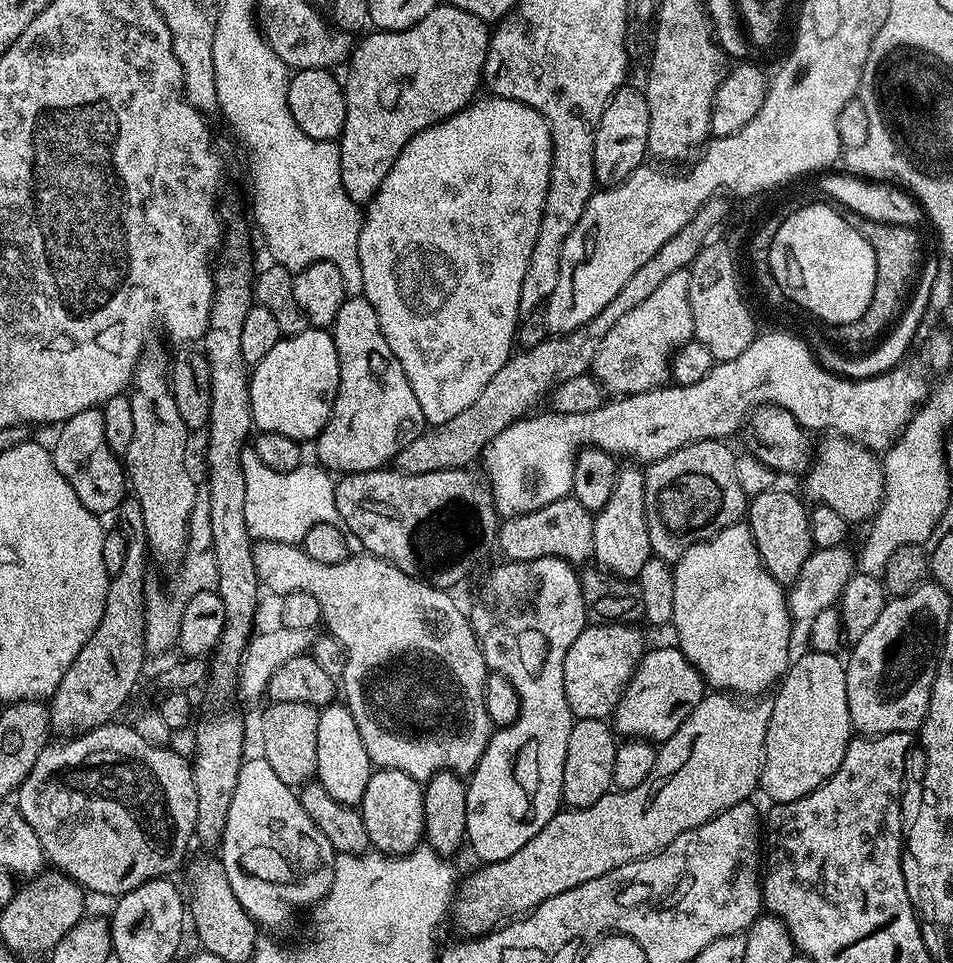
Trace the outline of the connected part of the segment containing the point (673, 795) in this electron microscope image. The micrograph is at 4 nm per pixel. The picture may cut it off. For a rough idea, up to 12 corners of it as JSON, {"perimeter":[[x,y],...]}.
{"perimeter":[[709,691],[629,792],[458,888],[463,935],[653,856],[757,791],[771,699]]}

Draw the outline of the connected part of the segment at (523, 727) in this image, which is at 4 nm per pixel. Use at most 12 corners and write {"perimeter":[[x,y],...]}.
{"perimeter":[[507,561],[468,614],[518,691],[520,736],[574,723],[565,656],[588,625],[577,569]]}

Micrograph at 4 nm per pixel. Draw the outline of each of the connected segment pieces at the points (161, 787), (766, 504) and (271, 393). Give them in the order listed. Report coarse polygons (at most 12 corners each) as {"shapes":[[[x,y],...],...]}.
{"shapes":[[[109,722],[49,743],[18,807],[119,898],[194,844],[189,757]],[[792,492],[751,497],[746,523],[781,586],[814,551],[809,509]],[[331,331],[284,336],[251,369],[260,432],[315,441],[340,389]]]}

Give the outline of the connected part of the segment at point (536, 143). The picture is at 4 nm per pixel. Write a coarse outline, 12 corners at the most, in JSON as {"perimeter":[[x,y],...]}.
{"perimeter":[[489,95],[366,208],[362,295],[428,426],[514,354],[552,128]]}

